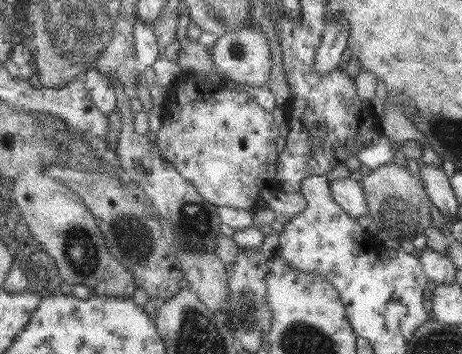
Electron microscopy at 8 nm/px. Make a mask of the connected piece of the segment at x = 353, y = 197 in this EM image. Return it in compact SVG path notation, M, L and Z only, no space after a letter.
M344 178L329 181L333 198L337 204L344 208L353 218L361 218L370 214L370 207L365 198L365 190L361 186L361 181L355 178Z

